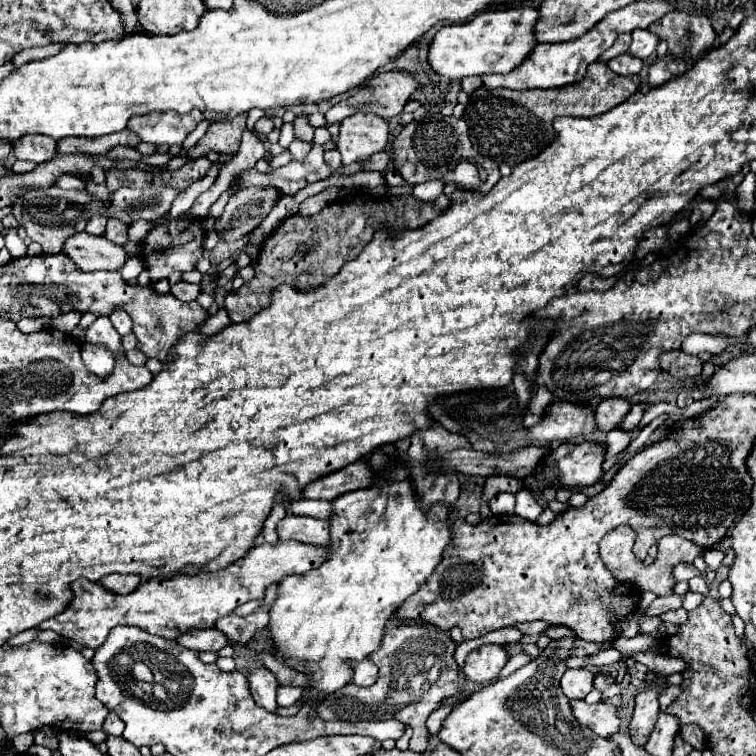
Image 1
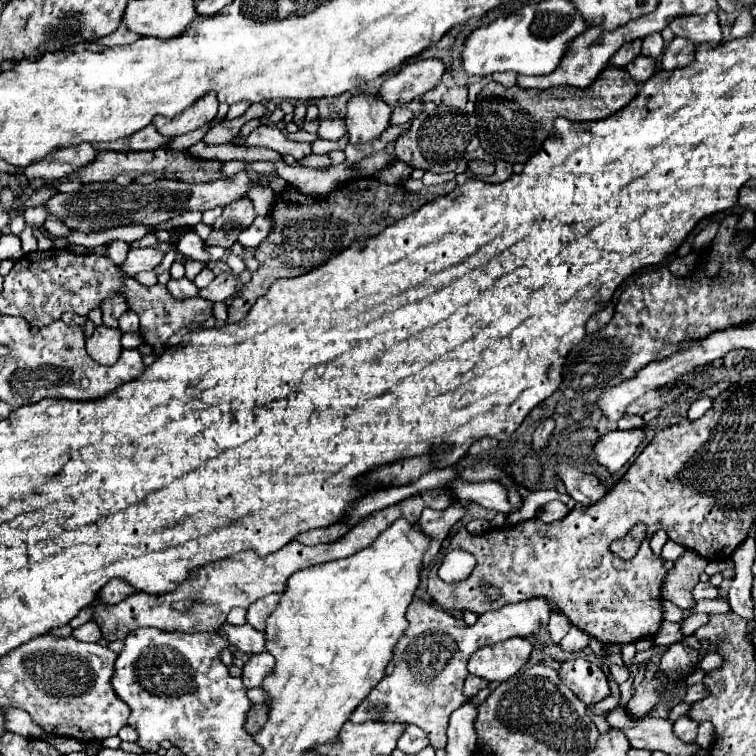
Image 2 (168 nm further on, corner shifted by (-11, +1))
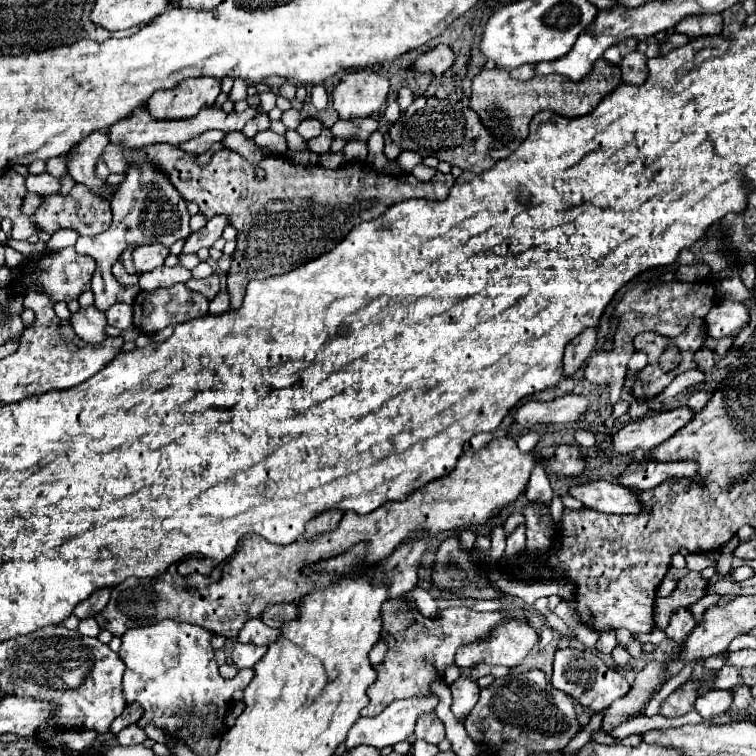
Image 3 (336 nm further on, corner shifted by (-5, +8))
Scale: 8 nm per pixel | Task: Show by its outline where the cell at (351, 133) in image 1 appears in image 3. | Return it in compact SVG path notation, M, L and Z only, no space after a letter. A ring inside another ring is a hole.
M352 71L344 75L342 81L336 85L336 89L332 91L334 109L344 121L356 119L356 117L364 119L364 117L370 117L372 113L380 113L380 109L386 105L386 97L388 97L388 79L368 71Z

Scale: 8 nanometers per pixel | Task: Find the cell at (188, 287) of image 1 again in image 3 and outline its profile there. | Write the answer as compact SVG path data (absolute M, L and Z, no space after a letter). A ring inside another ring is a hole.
M162 265L154 271L140 275L140 289L152 291L152 289L160 289L160 287L170 287L176 283L186 283L190 277L192 277L192 273L182 265L176 265L176 267Z

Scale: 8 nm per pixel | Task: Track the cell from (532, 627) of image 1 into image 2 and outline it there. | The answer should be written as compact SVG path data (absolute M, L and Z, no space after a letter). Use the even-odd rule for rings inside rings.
M414 594L414 600L406 610L406 620L410 624L394 648L394 672L368 694L368 698L356 708L356 714L352 714L350 720L416 724L426 732L432 748L444 748L448 716L468 700L462 694L462 686L468 676L468 658L486 644L498 644L512 636L538 634L540 628L548 624L548 606L550 602L544 598L506 604L500 610L484 612L474 626L468 626L462 618L454 618L450 612L426 602L420 594Z

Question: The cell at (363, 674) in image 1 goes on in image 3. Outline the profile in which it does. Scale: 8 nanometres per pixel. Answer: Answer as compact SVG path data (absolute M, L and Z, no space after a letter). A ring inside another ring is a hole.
M379 640L369 653L369 659L372 665L380 664L383 661L387 651L388 646L386 645L386 642Z

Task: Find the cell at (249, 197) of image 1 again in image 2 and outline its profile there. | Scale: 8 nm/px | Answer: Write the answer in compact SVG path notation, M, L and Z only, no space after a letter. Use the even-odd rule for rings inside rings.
M240 198L224 206L222 216L214 222L210 236L204 240L204 246L222 246L228 250L236 242L238 234L254 222L254 218L256 212L248 198Z

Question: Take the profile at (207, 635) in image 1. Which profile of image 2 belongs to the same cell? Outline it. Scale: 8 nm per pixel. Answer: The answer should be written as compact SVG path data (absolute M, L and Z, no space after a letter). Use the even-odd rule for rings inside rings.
M224 624L224 628L220 630L222 636L228 636L228 644L236 646L238 650L246 652L246 654L258 654L258 652L264 652L264 632L252 628L250 624L244 624L244 626L230 626L230 624Z

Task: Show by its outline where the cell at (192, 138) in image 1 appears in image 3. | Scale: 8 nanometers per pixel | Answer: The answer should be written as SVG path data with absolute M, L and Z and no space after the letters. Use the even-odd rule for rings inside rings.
M234 79L233 89L229 93L229 99L234 102L245 100L247 95L247 84L243 79Z

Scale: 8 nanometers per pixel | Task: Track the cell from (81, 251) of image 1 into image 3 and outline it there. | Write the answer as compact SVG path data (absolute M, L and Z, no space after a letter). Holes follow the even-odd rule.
M160 243L140 245L140 247L136 247L136 249L132 251L132 261L134 261L136 271L146 273L146 271L152 271L152 269L160 267L160 265L164 263L164 259L166 259L168 253L170 253L170 251L168 251L164 245L160 245Z

